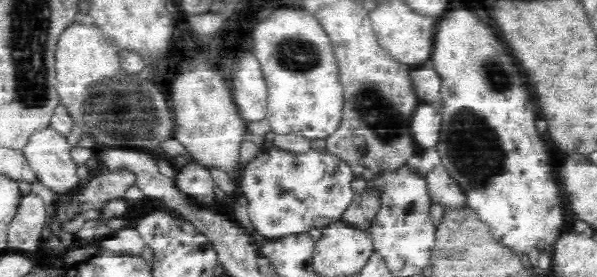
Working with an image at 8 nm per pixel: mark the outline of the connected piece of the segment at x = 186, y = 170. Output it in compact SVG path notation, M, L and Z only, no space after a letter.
M194 162L188 163L176 173L176 184L184 190L196 204L212 207L216 203L213 179L210 170Z

